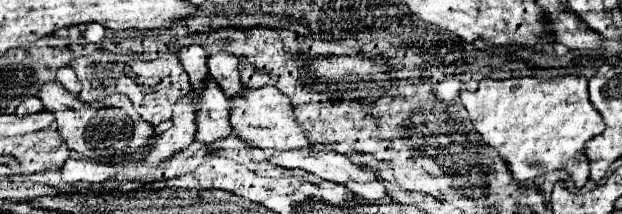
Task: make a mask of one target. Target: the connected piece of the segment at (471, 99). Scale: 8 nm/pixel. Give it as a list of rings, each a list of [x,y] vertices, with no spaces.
[[[565,75],[549,81],[537,77],[485,77],[477,91],[461,91],[459,97],[477,133],[499,151],[515,181],[529,181],[547,171],[565,169],[571,173],[575,187],[587,183],[589,161],[583,149],[589,139],[605,129],[605,121],[591,105],[585,77]]]

